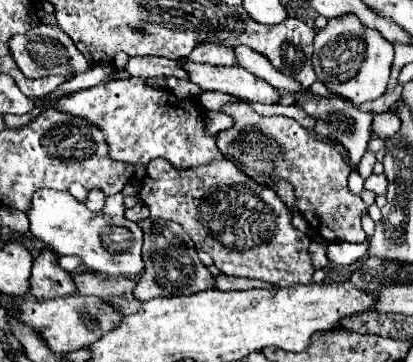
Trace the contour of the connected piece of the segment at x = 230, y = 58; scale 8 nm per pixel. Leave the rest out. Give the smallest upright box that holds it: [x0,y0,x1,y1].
[184,44,236,66]

